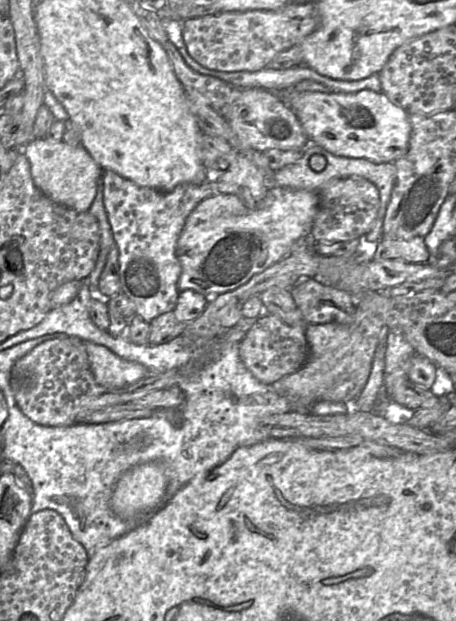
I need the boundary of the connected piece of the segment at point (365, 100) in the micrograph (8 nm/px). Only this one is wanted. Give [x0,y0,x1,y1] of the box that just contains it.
[279,89,411,163]

